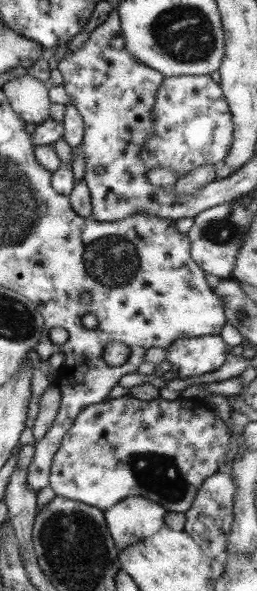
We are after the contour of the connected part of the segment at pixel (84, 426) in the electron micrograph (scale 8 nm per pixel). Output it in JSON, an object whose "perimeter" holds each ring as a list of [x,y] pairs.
{"perimeter":[[[129,393],[118,398],[107,397],[103,399],[101,403],[95,403],[84,407],[79,412],[79,415],[76,415],[75,421],[72,423],[71,427],[69,427],[69,430],[67,430],[67,434],[60,440],[60,446],[53,456],[52,464],[50,465],[48,485],[57,497],[81,502],[89,507],[96,507],[102,512],[118,501],[134,495],[135,497],[142,497],[143,499],[151,500],[153,503],[158,503],[161,507],[166,508],[167,512],[184,514],[187,508],[193,503],[196,491],[203,483],[203,480],[222,468],[229,437],[229,430],[217,416],[217,413],[209,410],[205,406],[205,403],[199,399],[183,398],[179,395],[175,399],[163,399],[158,397],[143,400],[133,398]]]}

